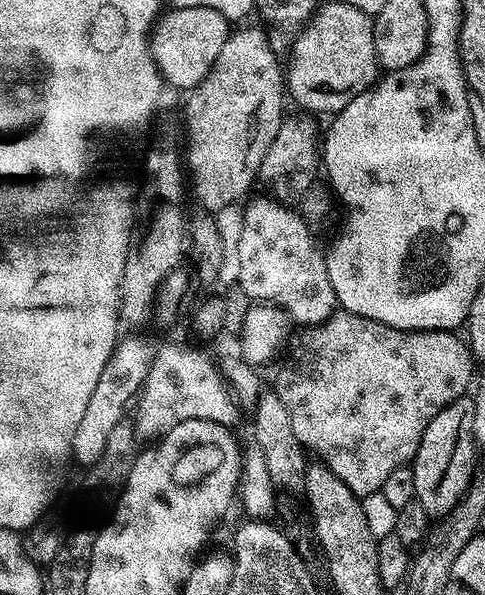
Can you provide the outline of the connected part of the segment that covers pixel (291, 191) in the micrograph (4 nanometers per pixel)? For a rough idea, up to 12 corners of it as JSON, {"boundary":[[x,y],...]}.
{"boundary":[[284,117],[259,178],[284,204],[321,174],[320,119]]}

